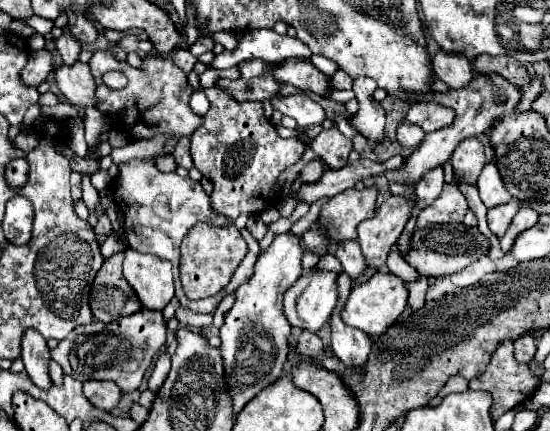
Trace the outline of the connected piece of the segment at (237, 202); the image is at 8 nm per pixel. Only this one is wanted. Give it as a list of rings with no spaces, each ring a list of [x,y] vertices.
[[[216,85],[206,87],[204,93],[210,101],[210,111],[204,117],[204,125],[190,137],[190,153],[194,167],[214,185],[214,211],[236,219],[240,213],[260,215],[268,207],[276,207],[280,203],[280,191],[276,189],[278,177],[302,159],[306,145],[298,139],[282,139],[264,117],[260,101],[236,103],[236,99]]]

